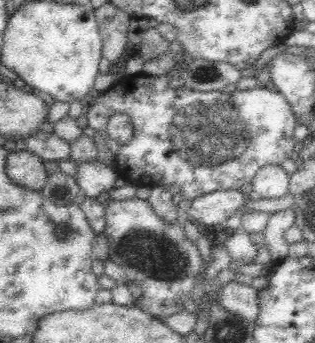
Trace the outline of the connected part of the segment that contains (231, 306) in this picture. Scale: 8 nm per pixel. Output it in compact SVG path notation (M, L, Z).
M232 281L223 286L219 294L219 306L229 312L229 315L239 315L245 324L252 326L259 316L259 298L257 291L248 281Z

